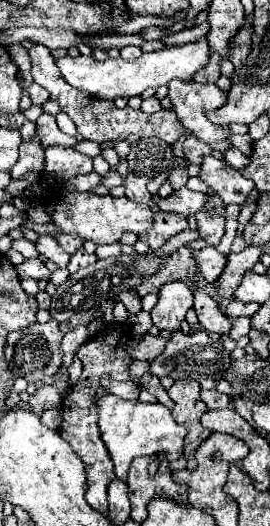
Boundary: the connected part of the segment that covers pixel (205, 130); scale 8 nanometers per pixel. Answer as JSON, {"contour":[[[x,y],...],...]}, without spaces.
{"contour":[[[171,81],[169,99],[173,109],[187,131],[205,143],[215,143],[229,139],[228,126],[211,125],[205,111],[217,109],[227,103],[227,93],[223,93],[215,83],[195,83],[195,81]]]}

